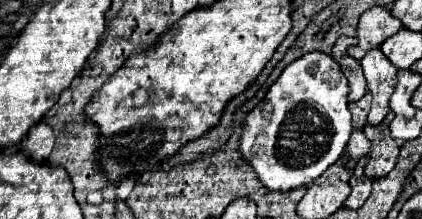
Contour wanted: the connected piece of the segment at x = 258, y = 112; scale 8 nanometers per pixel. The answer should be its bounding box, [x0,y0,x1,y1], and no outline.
[239,52,351,192]

